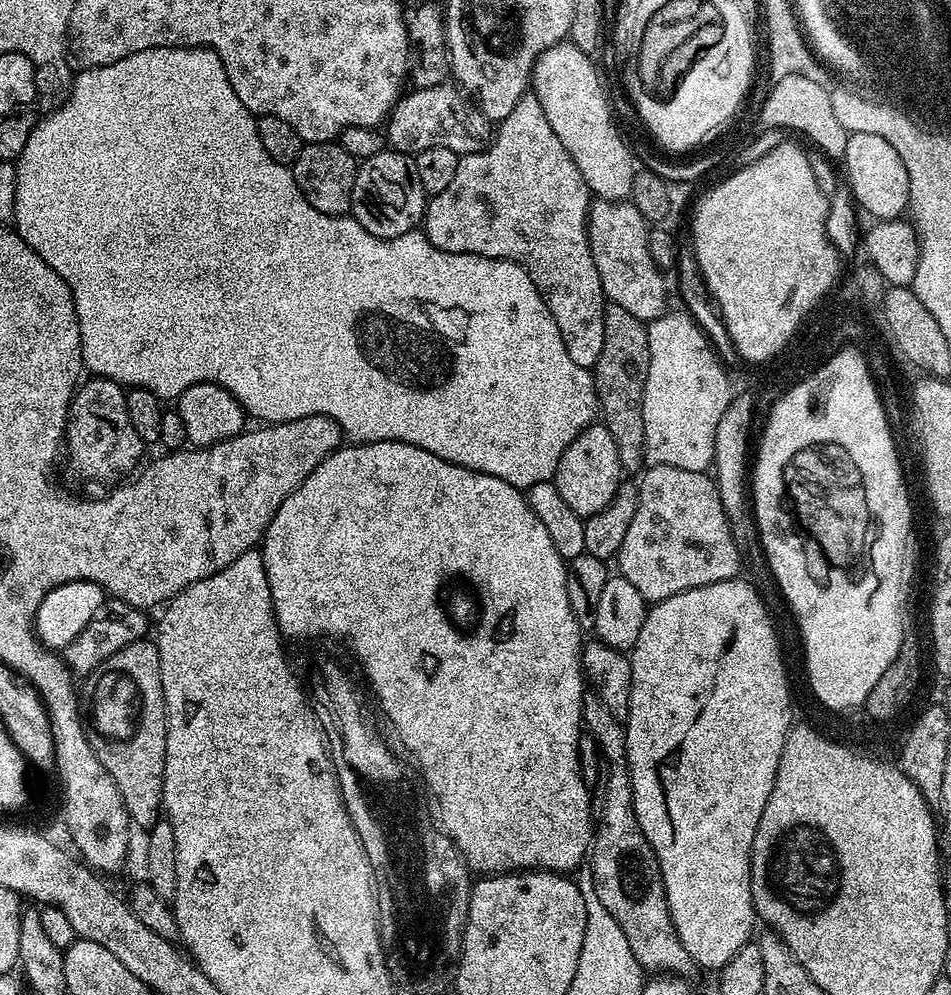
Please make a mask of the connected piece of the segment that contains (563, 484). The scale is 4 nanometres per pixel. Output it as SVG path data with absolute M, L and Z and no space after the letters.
M593 422L589 428L584 428L566 446L566 454L558 462L558 470L554 482L558 486L558 494L562 494L563 500L569 504L574 514L582 517L590 517L598 514L608 503L610 498L618 490L622 483L622 469L618 458L618 446L614 446L614 438L610 430L603 423Z

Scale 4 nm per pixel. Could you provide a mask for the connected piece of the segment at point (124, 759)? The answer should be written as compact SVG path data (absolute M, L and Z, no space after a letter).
M145 638L106 658L106 662L102 662L98 670L106 670L106 674L99 674L102 682L94 682L102 684L104 702L112 704L112 710L120 704L126 722L118 720L118 734L104 732L98 726L94 734L102 736L91 737L92 749L98 754L98 762L102 762L106 774L114 778L114 786L118 786L118 794L122 798L125 810L128 811L129 821L135 827L137 824L141 830L147 830L161 819L164 803L168 714L164 711L158 650L151 639Z

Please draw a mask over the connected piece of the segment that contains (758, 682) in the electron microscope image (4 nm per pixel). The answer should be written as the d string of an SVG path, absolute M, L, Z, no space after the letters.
M744 578L723 580L722 582L714 582L710 586L698 586L694 590L686 590L682 594L674 594L665 600L655 601L648 609L646 622L642 622L642 631L638 633L638 642L634 642L634 646L630 650L630 659L632 662L630 710L628 711L624 733L626 734L626 746L628 747L628 773L632 779L632 809L638 818L638 826L642 826L642 834L646 834L646 842L650 842L650 846L660 863L660 873L666 890L666 902L670 906L670 918L674 922L674 930L678 934L682 946L686 946L686 954L690 954L693 965L700 967L701 964L704 968L719 970L726 962L730 962L730 958L734 958L734 954L738 954L738 950L742 950L744 944L753 939L752 923L757 923L758 920L754 910L754 902L752 901L752 847L754 846L754 834L758 830L758 822L762 818L762 810L766 810L766 802L770 802L770 790L774 790L774 778L778 774L778 758L782 758L782 746L786 742L788 731L794 727L794 719L792 720L792 688L788 685L788 672L784 669L784 656L780 653L780 636L776 633L776 628L772 625L772 616L768 613L768 608L764 605L763 598L756 593L754 585L747 584Z

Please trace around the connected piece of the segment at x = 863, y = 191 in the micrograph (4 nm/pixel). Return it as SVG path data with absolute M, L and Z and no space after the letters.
M854 133L846 142L846 154L842 167L848 171L846 181L855 197L855 203L863 207L877 221L894 220L905 215L908 205L908 182L906 167L902 166L894 146L890 146L878 134Z

